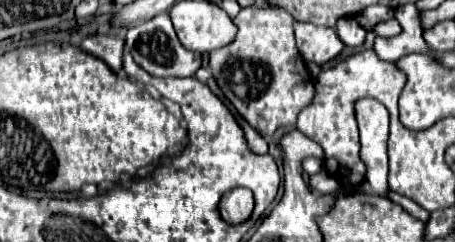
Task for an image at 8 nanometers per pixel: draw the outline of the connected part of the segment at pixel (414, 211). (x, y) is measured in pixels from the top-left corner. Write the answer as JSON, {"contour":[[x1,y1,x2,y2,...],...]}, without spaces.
{"contour":[[388,190,388,198,390,198,392,202,398,202,400,206,404,206,404,210,408,210,414,218,418,218,418,220,426,220,426,210,424,210,422,206,418,206,416,202,412,202,410,198,406,198,406,196,398,194,398,192,392,192,392,190]]}

